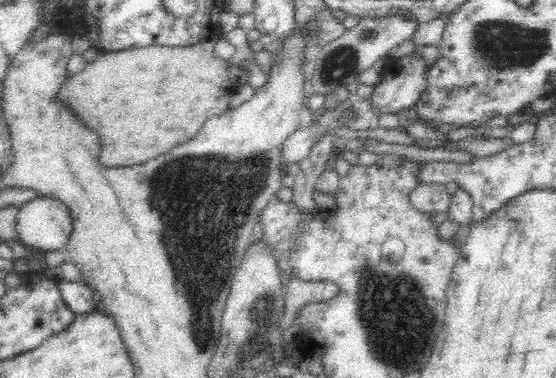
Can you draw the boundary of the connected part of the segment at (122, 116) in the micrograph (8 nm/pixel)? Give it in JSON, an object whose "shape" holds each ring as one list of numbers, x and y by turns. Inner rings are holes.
{"shape":[[218,35,209,39,196,42,189,46,159,46,145,45,138,49,125,49,122,51,109,51,105,54,98,54,98,57,92,62,88,62,85,70,81,70,77,74,71,75,60,91,60,98,68,102,68,106,72,110,77,110,77,114,83,118,83,122,91,124,91,128,95,128,99,134,103,134,105,144,103,144,103,164,105,166,131,166,131,164,143,164,149,158,155,158,167,150,171,150,173,146,181,144,187,138,193,138,201,126,205,124,205,120,213,114,223,114,225,110,229,111,229,102,231,96,235,93,237,82,233,83,229,76,230,61,215,54,215,44,217,44]]}

